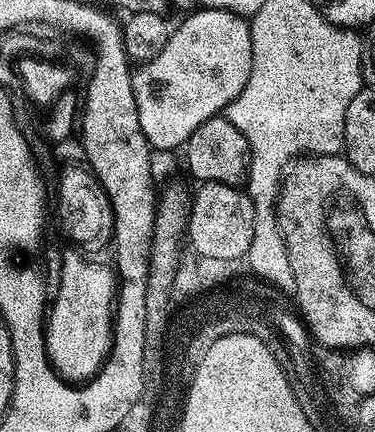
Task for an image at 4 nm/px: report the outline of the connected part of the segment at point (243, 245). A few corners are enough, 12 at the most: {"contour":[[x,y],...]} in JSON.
{"contour":[[203,182],[186,235],[196,257],[246,257],[256,210],[242,187]]}

